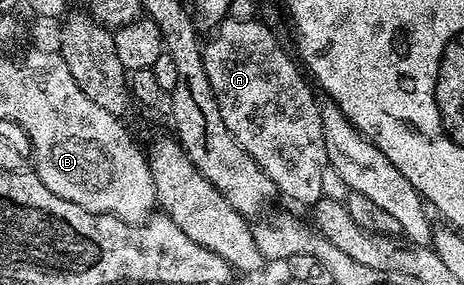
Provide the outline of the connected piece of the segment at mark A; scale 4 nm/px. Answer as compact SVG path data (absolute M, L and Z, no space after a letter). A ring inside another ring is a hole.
M221 21L211 36L215 37L210 42L207 40L202 46L204 71L208 71L208 83L212 83L212 91L216 95L220 119L224 119L224 127L232 131L232 139L236 139L236 143L240 143L240 147L244 147L244 151L252 155L252 159L262 168L264 175L272 179L275 190L281 196L283 193L302 205L313 207L323 198L320 182L328 168L324 127L320 119L322 107L319 98L314 98L315 90L304 76L299 62L286 54L286 49L278 42L277 35L259 21Z

